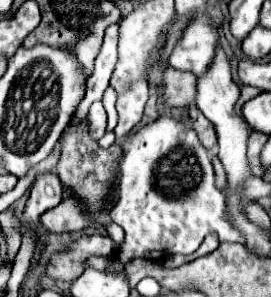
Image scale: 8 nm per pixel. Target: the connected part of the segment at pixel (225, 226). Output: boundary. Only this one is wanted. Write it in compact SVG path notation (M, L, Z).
M170 115L160 117L158 121L146 125L144 129L128 135L122 145L124 157L120 161L120 185L116 201L110 209L110 217L124 229L124 241L116 251L114 259L118 265L142 257L152 261L162 261L168 255L194 253L208 233L218 233L220 241L232 241L246 245L246 239L238 227L232 225L226 209L226 197L214 185L214 169L210 163L208 151L200 145L194 129L186 127L182 121L176 121Z

